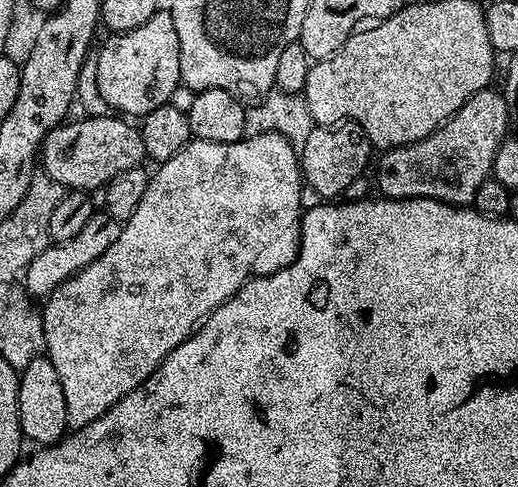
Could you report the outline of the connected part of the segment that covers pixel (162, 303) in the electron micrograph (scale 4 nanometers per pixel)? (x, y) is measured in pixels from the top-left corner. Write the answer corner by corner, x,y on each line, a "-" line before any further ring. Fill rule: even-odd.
271,133
251,135
249,137
241,138
237,142
208,142
202,138
198,138
196,140
191,140
178,152
178,154
173,156
171,160
160,163
156,169
157,171
152,171
151,177
148,179
146,192
143,193
143,198
139,201
139,206
135,209
134,214
130,216
129,220
122,225
119,236
115,239
115,244
111,244
111,248
107,248
107,252
103,252
103,256
99,256
99,260
93,260
91,264
87,264
87,268
83,268
78,274
71,276
66,280
62,286
55,288
52,294
44,299
43,305
45,305
45,310
42,309
40,311
41,323
45,329
44,353
51,360
51,364
55,364
55,372
59,372
59,380
63,384
63,400
65,401
65,407
67,408
67,420
69,421
69,426
72,427
73,430
82,430
84,426
91,424
99,416
103,416
103,412
107,412
127,392
131,392
137,386
144,384
145,379
148,378
150,374
154,374
154,372
157,371
158,366
161,365
161,361
164,360
172,350
179,348
179,344
183,344
190,338
193,331
208,318
210,312
223,305
224,302
226,302
232,294
236,294
237,289
239,289
240,286
244,286
249,279
256,278
262,274
274,274
277,270
281,270
287,264
291,264
297,255
297,249
301,246
301,216
303,213
303,205
301,206
301,190
303,191
301,164
298,151
295,149
294,144
285,139
283,135

